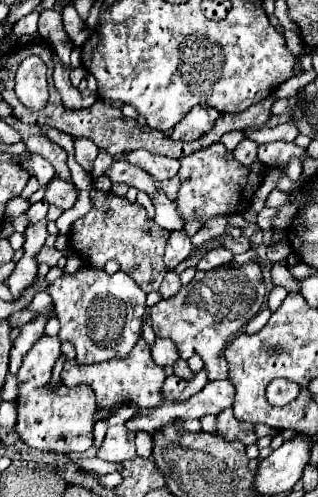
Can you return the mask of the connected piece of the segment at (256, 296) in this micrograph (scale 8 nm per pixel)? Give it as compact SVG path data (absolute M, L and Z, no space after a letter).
M255 260L233 266L223 264L209 272L197 272L193 280L187 286L181 286L175 296L151 306L151 326L155 336L171 338L175 342L183 360L199 354L209 380L227 379L229 366L221 352L227 342L261 310L265 292L263 274Z

